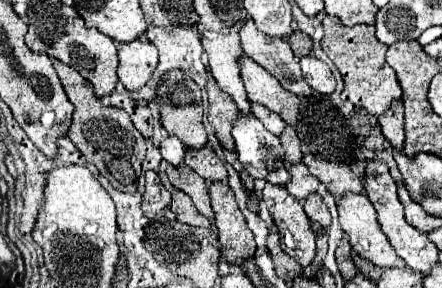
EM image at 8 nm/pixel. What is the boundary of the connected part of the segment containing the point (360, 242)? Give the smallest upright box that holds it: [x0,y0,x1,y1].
[337,194,405,270]

